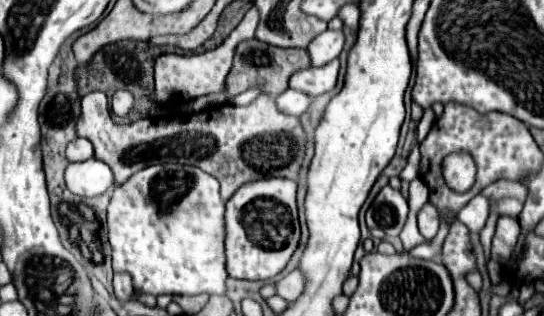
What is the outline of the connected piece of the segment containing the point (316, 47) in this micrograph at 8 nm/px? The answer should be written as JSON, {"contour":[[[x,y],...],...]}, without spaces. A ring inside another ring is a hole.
{"contour":[[[326,29],[318,37],[314,37],[314,41],[308,45],[308,55],[310,55],[312,65],[320,67],[336,59],[342,51],[342,45],[344,45],[344,33]]]}

